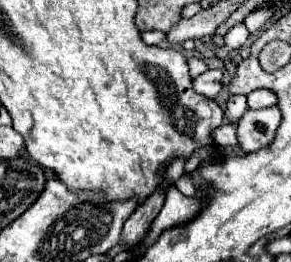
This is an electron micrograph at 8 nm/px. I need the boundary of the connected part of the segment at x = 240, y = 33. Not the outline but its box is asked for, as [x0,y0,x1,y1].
[224,23,249,49]

